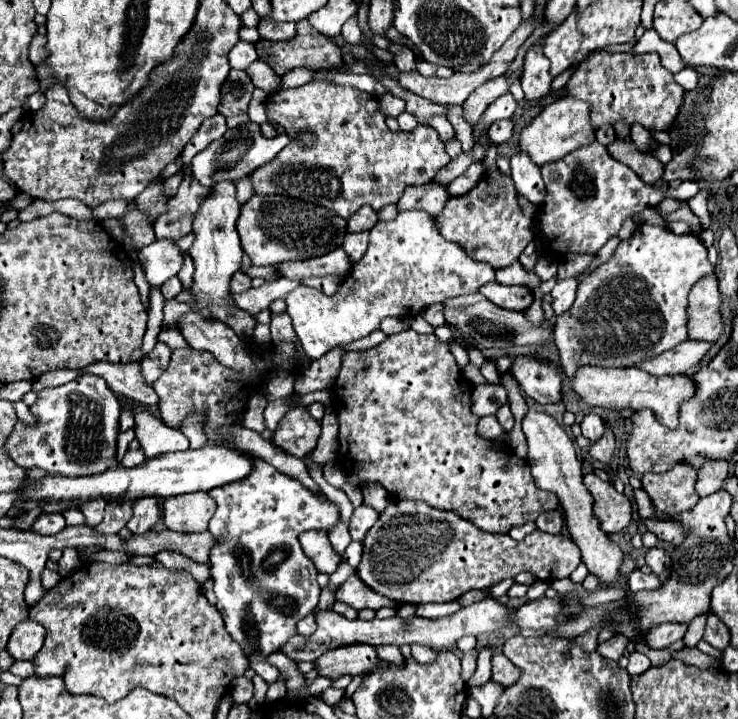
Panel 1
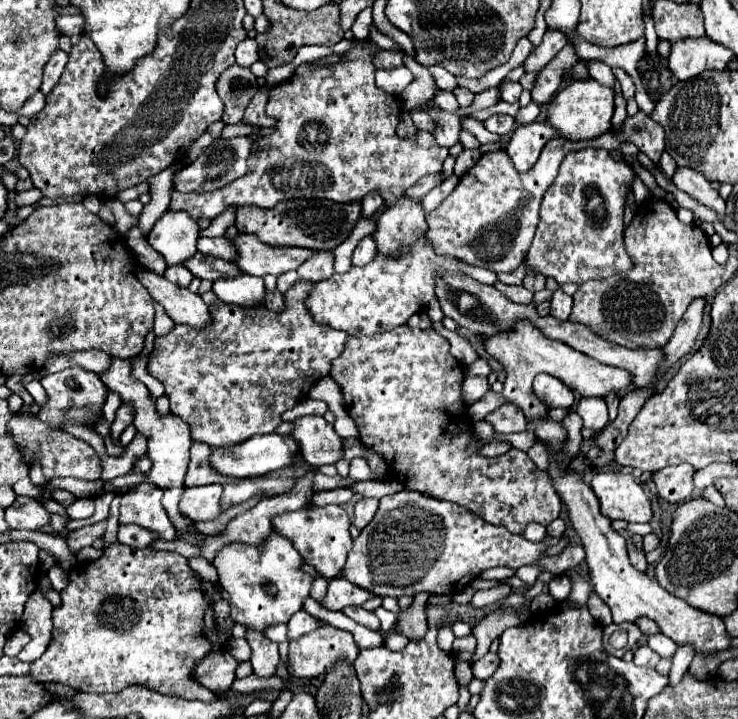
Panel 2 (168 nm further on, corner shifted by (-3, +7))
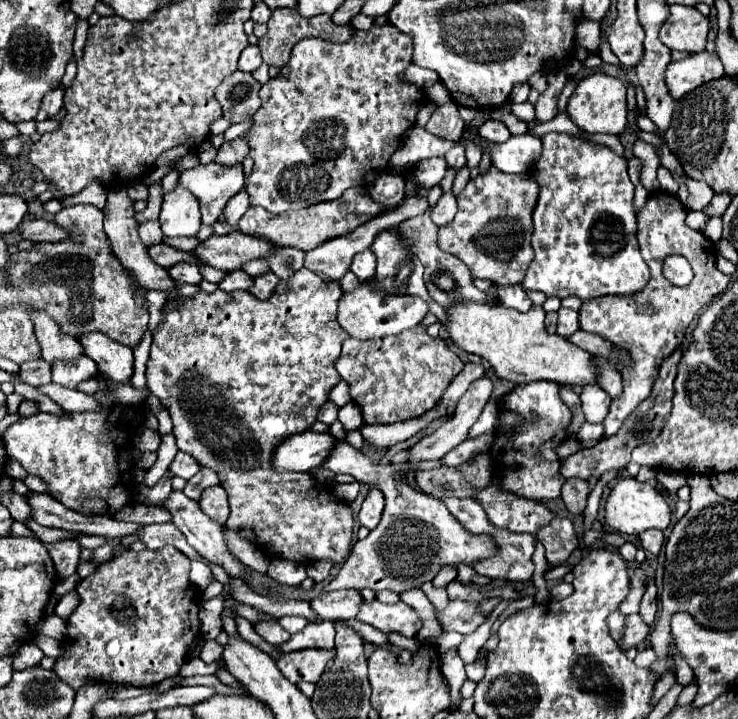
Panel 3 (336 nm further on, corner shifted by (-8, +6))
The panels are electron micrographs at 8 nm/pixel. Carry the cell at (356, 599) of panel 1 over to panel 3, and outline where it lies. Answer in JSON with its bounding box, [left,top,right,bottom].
[309,590,363,622]

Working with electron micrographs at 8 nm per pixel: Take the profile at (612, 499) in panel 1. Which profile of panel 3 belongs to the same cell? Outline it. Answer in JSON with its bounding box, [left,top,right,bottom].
[605,478,671,536]

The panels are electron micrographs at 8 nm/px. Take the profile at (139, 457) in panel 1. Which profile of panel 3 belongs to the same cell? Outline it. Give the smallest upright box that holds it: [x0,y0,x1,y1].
[171,452,199,480]

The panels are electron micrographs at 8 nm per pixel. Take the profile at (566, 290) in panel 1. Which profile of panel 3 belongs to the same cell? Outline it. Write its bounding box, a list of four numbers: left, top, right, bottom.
[557,308,579,338]

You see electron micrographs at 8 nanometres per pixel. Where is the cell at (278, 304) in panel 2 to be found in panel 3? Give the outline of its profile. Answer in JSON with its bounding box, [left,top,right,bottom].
[247,272,279,300]

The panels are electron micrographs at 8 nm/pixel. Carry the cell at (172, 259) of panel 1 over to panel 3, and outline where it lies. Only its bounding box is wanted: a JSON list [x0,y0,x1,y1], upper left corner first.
[159,184,201,236]

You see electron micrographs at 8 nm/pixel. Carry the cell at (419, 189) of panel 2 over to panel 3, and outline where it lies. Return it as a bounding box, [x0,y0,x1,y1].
[305,194,429,280]

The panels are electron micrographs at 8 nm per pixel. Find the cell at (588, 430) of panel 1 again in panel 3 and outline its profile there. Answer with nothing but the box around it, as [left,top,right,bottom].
[581,384,611,424]

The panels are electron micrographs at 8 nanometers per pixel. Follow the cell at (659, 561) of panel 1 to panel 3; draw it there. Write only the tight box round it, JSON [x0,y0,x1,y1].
[639,530,665,554]

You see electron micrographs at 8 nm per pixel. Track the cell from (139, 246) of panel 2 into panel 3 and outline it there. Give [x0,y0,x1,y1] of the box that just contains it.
[139,220,163,246]

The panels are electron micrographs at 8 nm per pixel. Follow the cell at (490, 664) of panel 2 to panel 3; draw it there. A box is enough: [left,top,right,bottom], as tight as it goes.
[465,660,485,682]

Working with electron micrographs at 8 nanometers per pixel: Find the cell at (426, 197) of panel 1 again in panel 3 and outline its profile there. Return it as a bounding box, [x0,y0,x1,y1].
[371,228,445,322]

